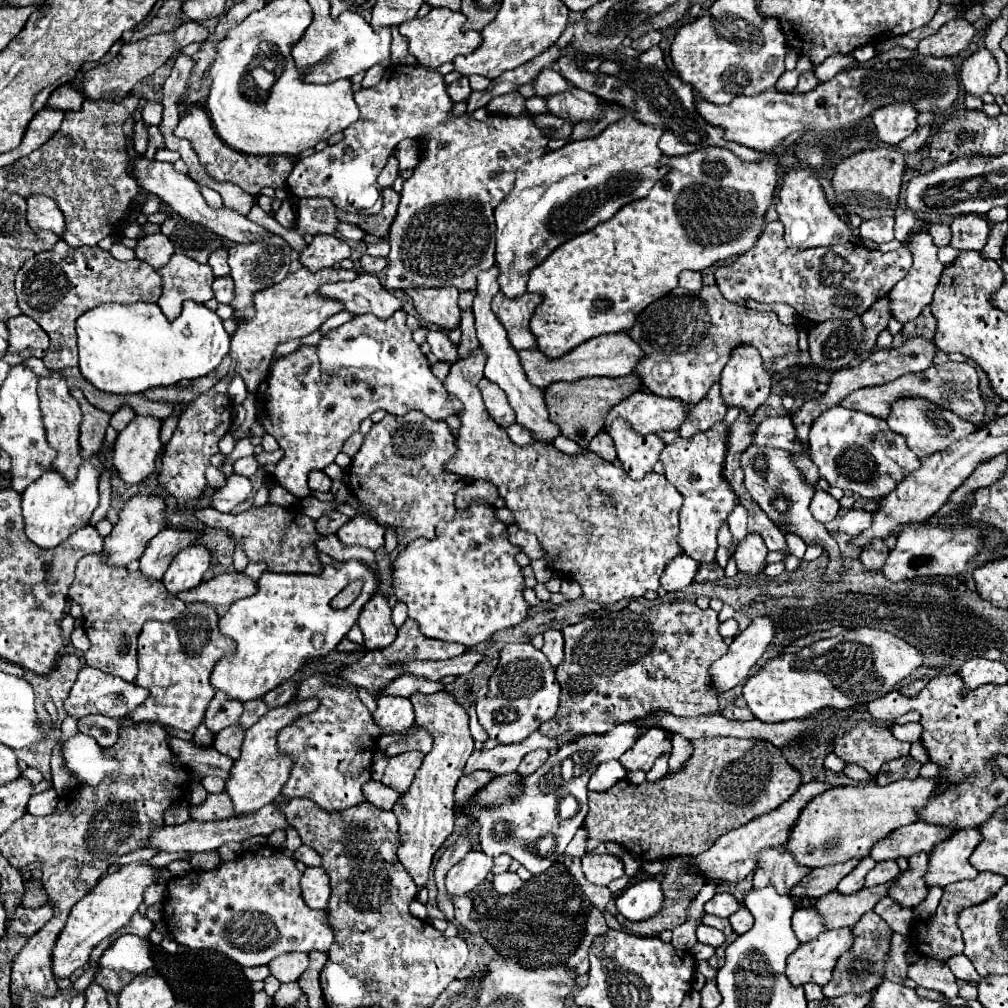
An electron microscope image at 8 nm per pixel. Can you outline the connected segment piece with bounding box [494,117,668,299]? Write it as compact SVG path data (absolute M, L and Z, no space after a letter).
M622 117L620 121L608 125L598 137L566 143L558 151L548 151L542 159L528 161L520 167L516 183L508 197L496 207L496 267L500 269L498 285L504 297L516 299L526 293L526 281L532 267L542 263L556 247L568 239L594 229L596 225L608 221L620 207L642 199L648 195L652 185L668 173L666 165L660 165L658 159L662 151L658 149L660 127L644 125L636 119Z

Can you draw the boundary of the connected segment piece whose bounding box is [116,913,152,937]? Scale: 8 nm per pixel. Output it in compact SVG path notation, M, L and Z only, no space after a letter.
M136 913L136 915L132 917L132 921L130 921L124 929L120 929L116 935L134 933L134 935L140 935L140 937L148 937L148 935L150 935L150 931L152 931L152 921L148 921L148 919L146 919L146 917L142 917L140 913Z

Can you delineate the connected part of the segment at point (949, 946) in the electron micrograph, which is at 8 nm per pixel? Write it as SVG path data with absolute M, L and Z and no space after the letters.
M980 873L972 881L956 881L956 883L950 883L948 887L944 887L944 895L940 899L940 905L938 905L936 913L930 919L920 921L920 923L914 925L914 929L912 929L912 947L920 955L926 955L926 957L932 957L932 959L940 959L940 961L948 961L950 957L960 955L964 951L964 939L962 939L960 927L956 923L960 911L966 909L966 907L984 903L986 899L996 895L998 889L1004 883L1006 883L1006 879L996 875L996 873Z

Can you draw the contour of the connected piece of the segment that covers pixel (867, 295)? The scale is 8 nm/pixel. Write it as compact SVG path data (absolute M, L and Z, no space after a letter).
M774 221L766 227L762 237L756 241L756 245L744 253L738 255L730 265L722 265L716 269L716 283L722 291L722 295L732 303L744 303L746 299L754 299L760 303L786 303L796 309L798 315L804 319L822 323L828 319L852 319L856 315L862 315L868 311L868 307L886 295L912 267L912 255L908 247L900 247L892 253L882 251L870 251L864 245L858 243L844 243L844 245L832 245L832 247L816 247L816 249L790 249L784 243L784 225L780 221Z

